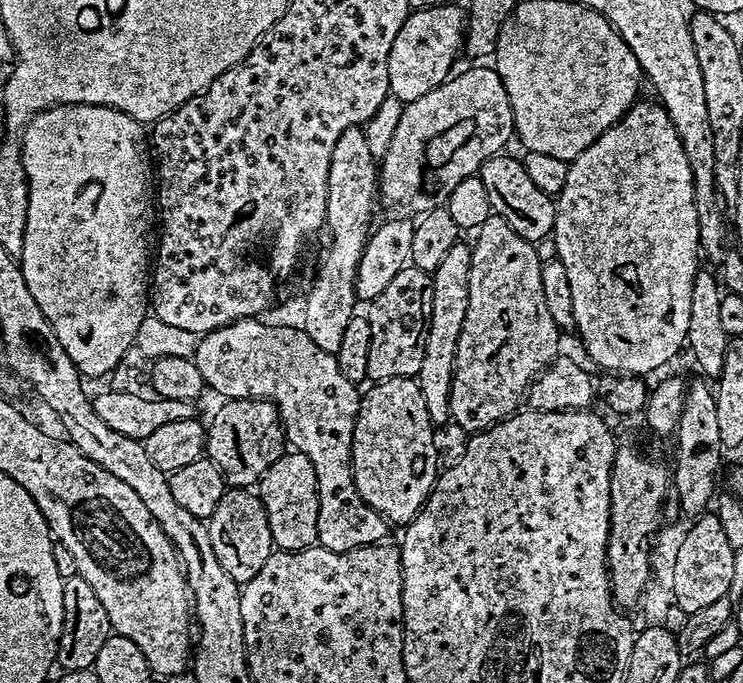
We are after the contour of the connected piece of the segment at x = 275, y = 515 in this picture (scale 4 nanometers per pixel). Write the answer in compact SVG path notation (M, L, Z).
M295 450L285 451L258 482L258 495L270 522L273 545L282 552L297 552L317 543L320 491L312 460Z

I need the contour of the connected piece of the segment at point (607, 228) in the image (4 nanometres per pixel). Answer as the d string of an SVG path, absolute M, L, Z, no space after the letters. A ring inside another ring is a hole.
M641 99L632 105L625 113L624 117L614 126L610 126L610 130L603 132L597 140L593 142L589 148L582 150L582 154L578 154L570 161L568 173L566 174L566 186L562 186L556 205L556 226L554 229L554 239L556 241L556 259L562 262L562 266L566 266L566 278L570 278L570 298L572 299L572 318L574 321L575 331L580 331L580 336L584 339L584 344L588 347L588 352L601 364L604 368L613 368L611 371L616 374L631 374L643 377L644 372L652 372L655 368L660 368L663 364L668 364L676 355L679 354L680 348L685 347L688 338L688 327L690 326L690 302L692 301L692 283L698 271L696 263L702 260L700 251L700 227L698 226L698 210L694 210L694 186L692 185L692 171L690 170L690 162L686 160L686 150L682 150L682 142L678 138L678 130L674 128L674 122L670 122L668 111L664 109L663 104Z

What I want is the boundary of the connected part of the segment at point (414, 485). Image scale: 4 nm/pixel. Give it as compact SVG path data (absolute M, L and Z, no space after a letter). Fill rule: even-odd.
M415 379L381 380L371 387L368 393L363 393L354 422L352 477L365 504L380 513L389 525L406 526L420 513L432 493L432 487L436 485L438 467L436 468L436 436L432 433L434 425L426 410L426 398L422 398L422 390Z

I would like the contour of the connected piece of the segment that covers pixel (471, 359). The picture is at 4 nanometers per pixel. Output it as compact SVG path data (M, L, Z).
M492 215L482 222L482 226L475 229L476 241L471 241L472 261L470 262L470 282L468 283L468 309L466 310L466 322L462 322L462 334L458 338L458 350L456 351L456 369L452 375L452 389L450 390L450 420L454 425L465 428L465 433L481 432L512 415L521 407L516 395L523 393L529 387L533 378L541 371L542 366L556 359L560 344L561 329L556 327L554 318L550 318L550 310L546 310L546 294L542 294L542 274L540 273L541 260L536 253L535 243L522 238L502 219L501 216Z

